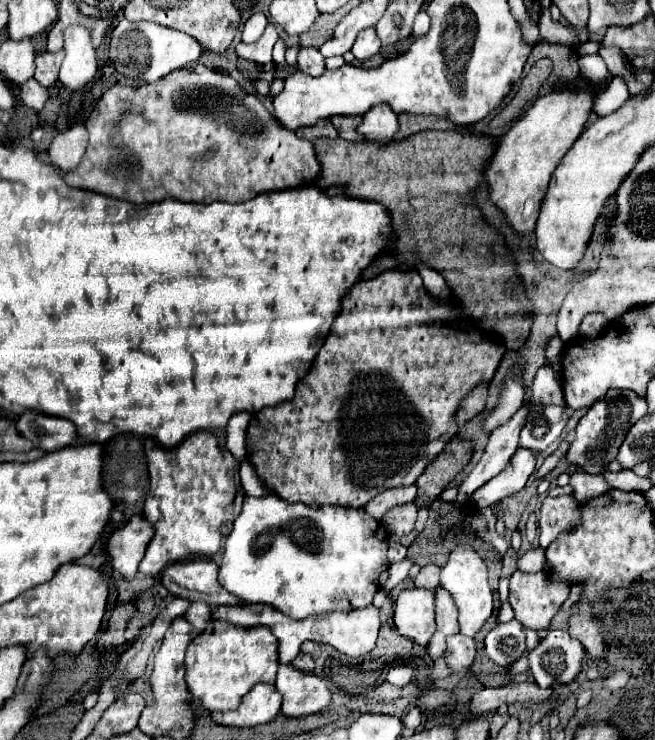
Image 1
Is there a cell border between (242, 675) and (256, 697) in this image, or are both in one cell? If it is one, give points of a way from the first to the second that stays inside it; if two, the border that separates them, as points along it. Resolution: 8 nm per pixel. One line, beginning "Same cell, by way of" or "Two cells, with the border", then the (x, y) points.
Two cells, with the border (210, 713), (216, 711), (228, 712), (239, 707), (239, 704), (243, 701), (243, 696), (255, 684), (267, 683), (275, 685)

